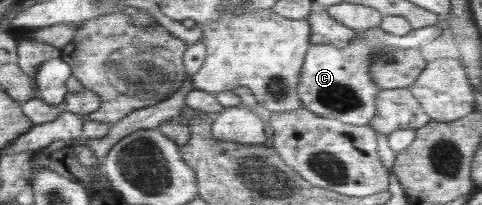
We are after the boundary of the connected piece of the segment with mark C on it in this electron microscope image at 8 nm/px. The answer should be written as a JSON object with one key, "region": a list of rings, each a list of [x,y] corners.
{"region":[[[440,23],[421,29],[412,29],[404,36],[394,36],[377,27],[358,29],[357,37],[344,48],[331,47],[325,44],[310,45],[296,82],[296,92],[304,107],[317,116],[335,119],[345,124],[365,126],[377,113],[376,96],[381,92],[370,78],[370,65],[375,59],[377,50],[383,46],[389,48],[420,48],[444,34],[444,25]]]}

